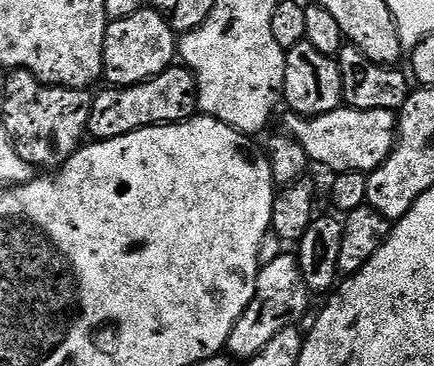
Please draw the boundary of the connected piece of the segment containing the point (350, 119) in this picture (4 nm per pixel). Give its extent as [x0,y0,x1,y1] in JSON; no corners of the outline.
[288,105,399,173]

